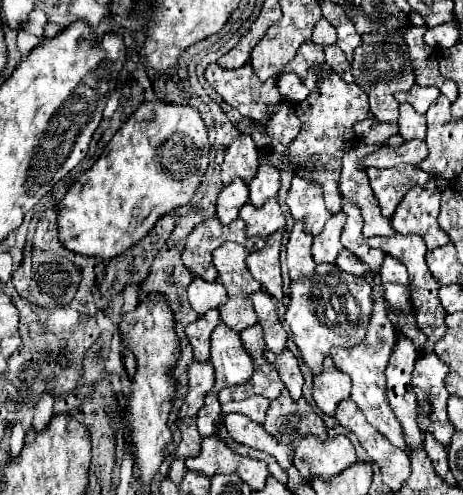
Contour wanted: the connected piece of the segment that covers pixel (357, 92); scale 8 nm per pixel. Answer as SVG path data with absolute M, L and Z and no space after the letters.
M327 75L315 93L301 103L297 103L295 113L301 121L301 131L289 145L289 163L293 165L293 173L303 179L313 179L325 191L325 203L331 213L341 211L341 195L339 195L339 173L341 173L341 157L355 143L353 123L363 119L369 113L369 103L365 91L357 83L345 83L339 75Z

